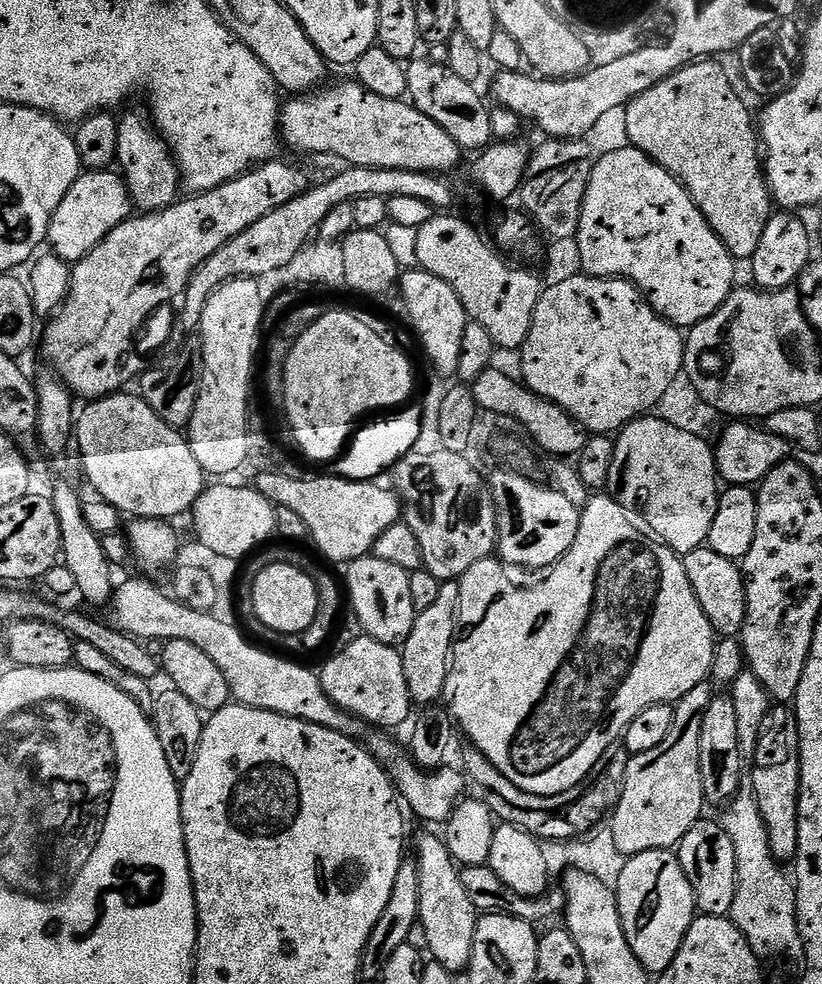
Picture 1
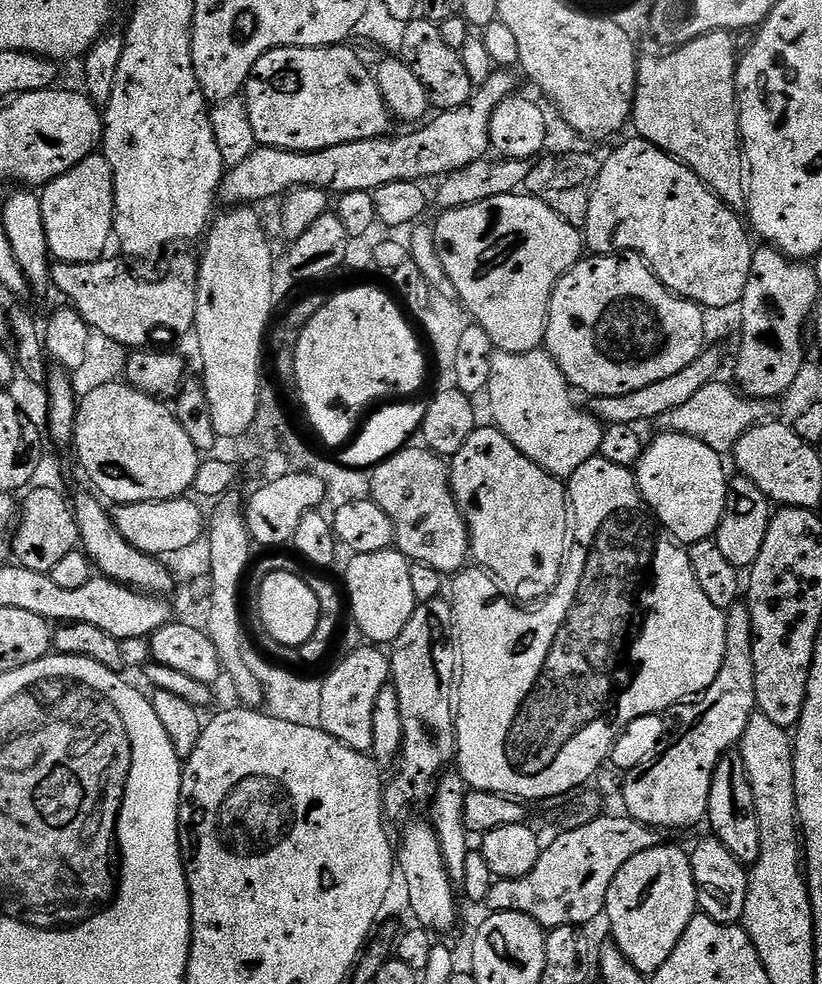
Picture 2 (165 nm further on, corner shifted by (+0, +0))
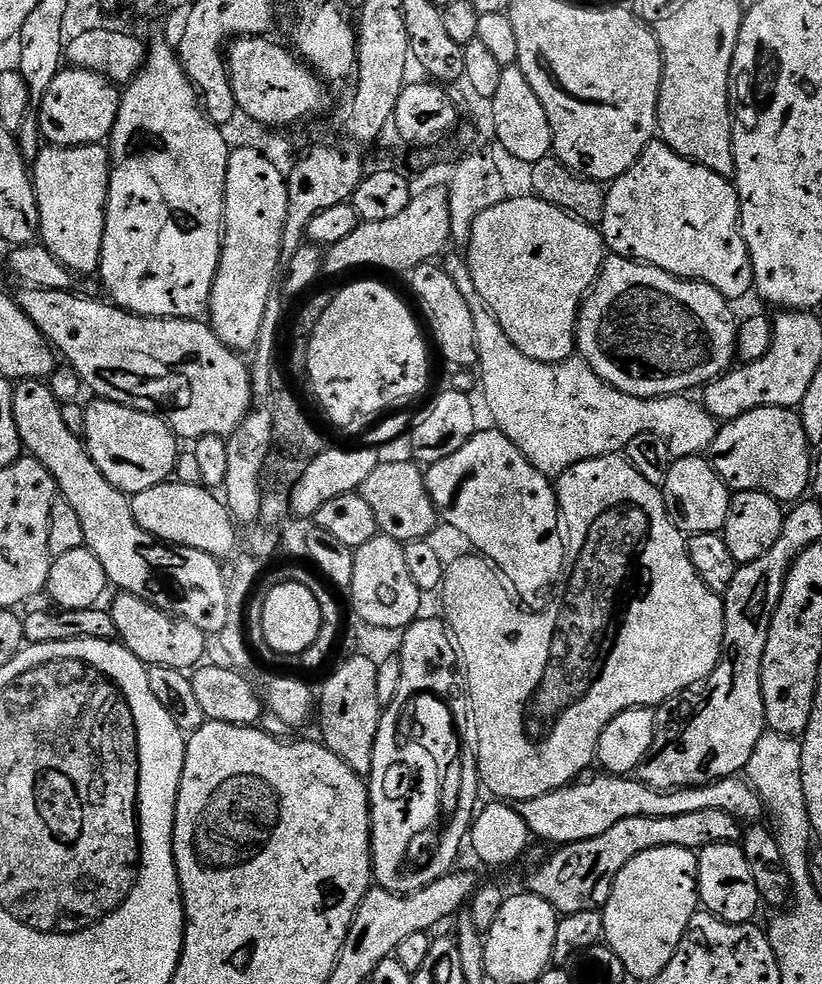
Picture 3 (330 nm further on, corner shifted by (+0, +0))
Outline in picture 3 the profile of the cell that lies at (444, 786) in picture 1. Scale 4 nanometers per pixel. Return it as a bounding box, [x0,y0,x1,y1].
[518,775,766,846]

